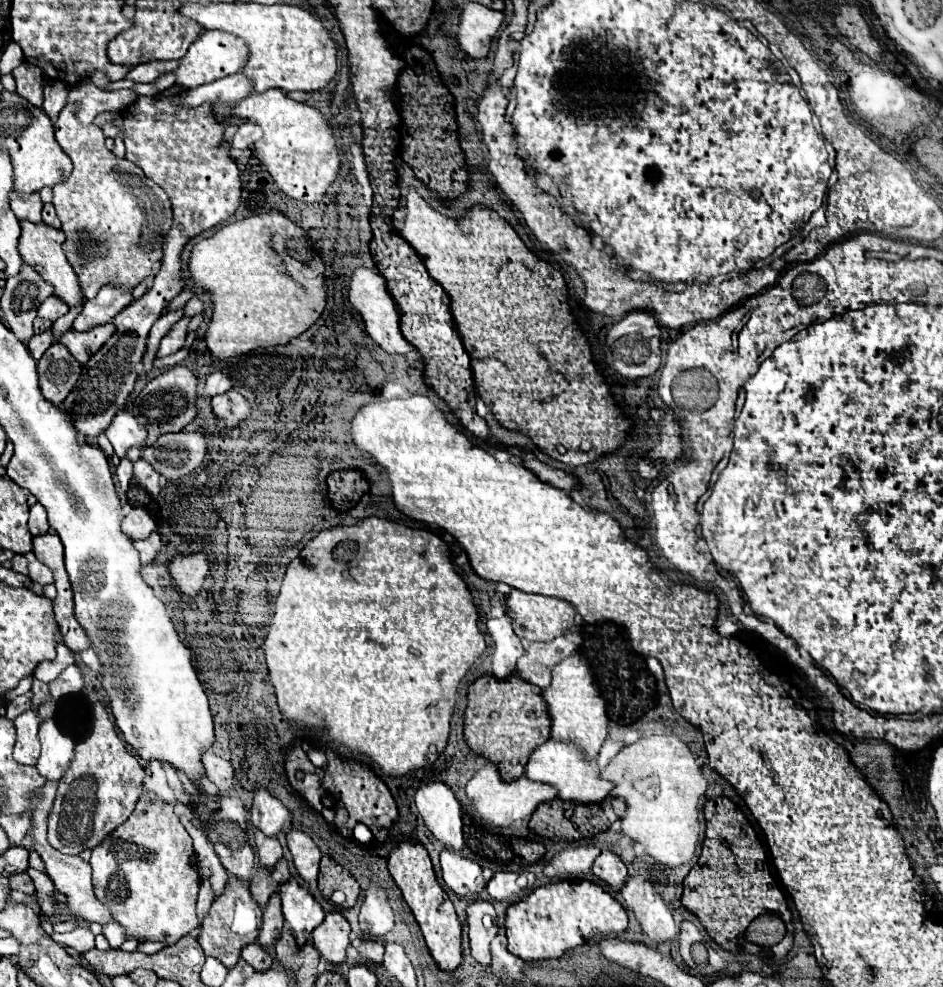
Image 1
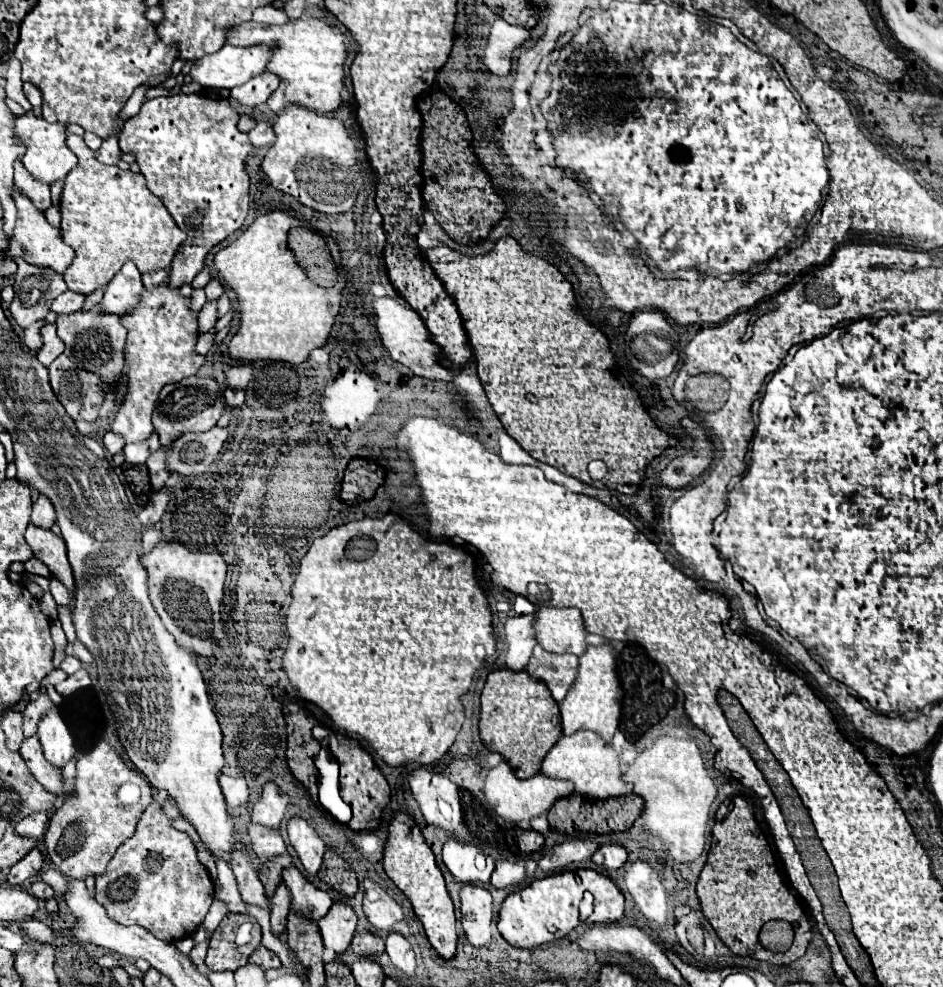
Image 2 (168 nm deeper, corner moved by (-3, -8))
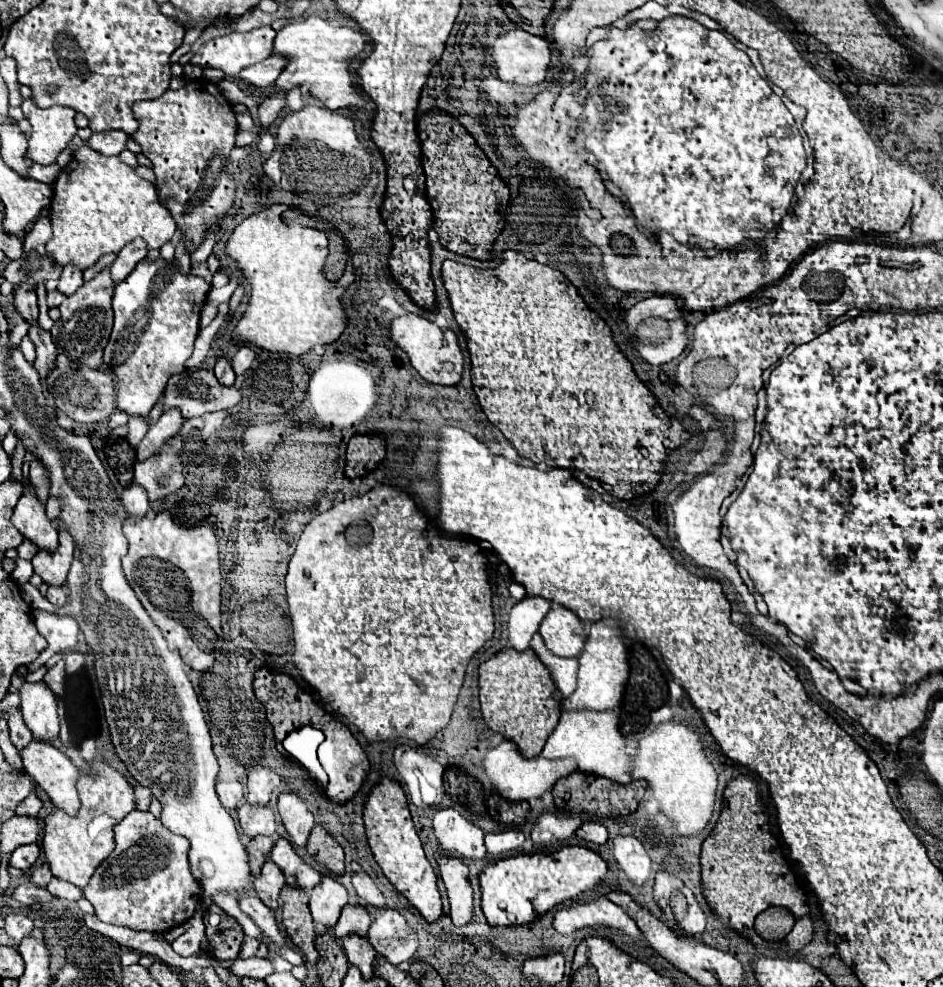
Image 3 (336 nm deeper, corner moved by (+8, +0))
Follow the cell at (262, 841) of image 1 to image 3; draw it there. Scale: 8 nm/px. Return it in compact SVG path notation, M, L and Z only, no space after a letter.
M242 804L238 808L238 822L240 822L242 832L248 838L254 838L254 836L274 836L274 832L276 832L274 812L268 806Z

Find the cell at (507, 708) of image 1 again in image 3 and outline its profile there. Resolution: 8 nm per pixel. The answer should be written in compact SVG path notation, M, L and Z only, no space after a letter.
M500 650L496 656L480 664L480 712L492 732L500 732L506 740L514 742L526 758L542 752L546 738L560 718L560 690L552 684L548 668L536 660L532 650Z

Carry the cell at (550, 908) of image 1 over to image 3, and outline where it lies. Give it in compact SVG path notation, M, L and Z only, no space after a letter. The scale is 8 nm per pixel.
M566 846L552 854L518 854L490 864L480 874L482 912L490 926L524 926L570 898L592 894L608 872L606 862L592 850Z

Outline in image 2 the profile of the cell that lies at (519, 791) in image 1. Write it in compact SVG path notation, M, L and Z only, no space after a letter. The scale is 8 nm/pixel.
M503 760L499 766L495 766L485 780L485 796L489 800L489 804L495 808L495 812L499 816L503 816L509 822L515 824L527 824L531 822L535 816L549 812L549 808L555 804L555 800L569 796L575 790L575 786L569 780L559 780L559 778L549 778L549 776L541 776L535 774L531 778L519 780L513 772L513 768Z

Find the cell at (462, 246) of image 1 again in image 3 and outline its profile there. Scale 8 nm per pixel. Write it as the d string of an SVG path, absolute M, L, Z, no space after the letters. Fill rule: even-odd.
M504 250L494 270L444 260L442 280L452 302L454 318L468 342L472 386L480 406L520 456L534 464L566 468L584 486L600 494L610 492L616 498L630 500L636 494L650 492L658 484L668 450L682 446L690 434L684 430L682 438L680 422L670 418L656 404L648 388L636 380L632 364L614 344L606 322L584 304L582 296L560 270L530 260L520 252ZM588 390L596 396L594 406L586 402Z

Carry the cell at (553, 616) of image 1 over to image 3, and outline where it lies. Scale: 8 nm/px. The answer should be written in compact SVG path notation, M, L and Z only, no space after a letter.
M552 606L538 632L544 638L546 648L558 656L576 658L584 648L586 624L564 606Z

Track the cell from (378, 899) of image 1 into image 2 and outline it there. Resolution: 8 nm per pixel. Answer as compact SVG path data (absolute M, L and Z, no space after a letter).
M365 878L365 898L363 898L363 910L371 926L375 928L385 928L391 930L395 922L403 918L401 906L373 880Z

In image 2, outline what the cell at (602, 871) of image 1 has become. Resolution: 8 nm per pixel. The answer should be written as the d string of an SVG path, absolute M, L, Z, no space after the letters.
M603 844L591 856L591 860L599 866L605 866L605 868L621 868L627 862L627 852L619 844Z

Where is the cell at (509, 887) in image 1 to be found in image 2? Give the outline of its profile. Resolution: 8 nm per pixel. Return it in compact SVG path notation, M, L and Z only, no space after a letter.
M497 860L491 884L495 888L517 888L525 882L525 860Z

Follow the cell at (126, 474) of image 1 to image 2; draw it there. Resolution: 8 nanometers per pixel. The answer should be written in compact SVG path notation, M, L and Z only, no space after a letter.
M143 442L143 444L127 444L123 448L123 452L125 452L125 460L129 464L145 464L149 454L151 454L147 442Z

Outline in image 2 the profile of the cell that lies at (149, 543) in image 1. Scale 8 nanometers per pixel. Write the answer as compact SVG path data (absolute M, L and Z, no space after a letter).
M155 524L153 528L145 528L143 530L143 552L149 552L161 538L163 538L163 534L161 534L159 524Z

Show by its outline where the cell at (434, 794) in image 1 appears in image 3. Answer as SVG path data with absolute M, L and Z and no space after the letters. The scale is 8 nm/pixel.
M398 746L394 764L408 786L412 804L418 808L448 808L444 804L444 766L430 758L422 748Z

